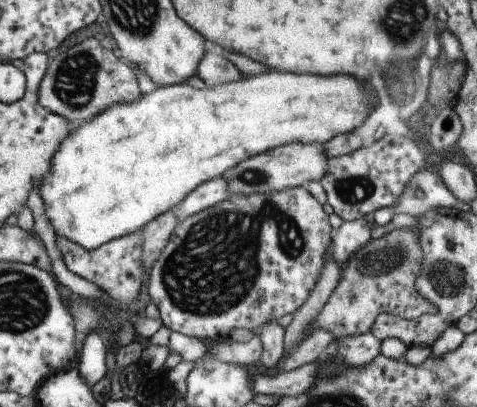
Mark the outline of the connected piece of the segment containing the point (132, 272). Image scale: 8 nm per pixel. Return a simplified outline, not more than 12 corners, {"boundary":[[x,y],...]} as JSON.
{"boundary":[[142,229],[94,250],[54,238],[66,268],[114,304],[140,293]]}

